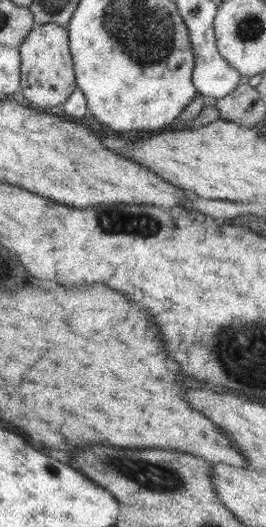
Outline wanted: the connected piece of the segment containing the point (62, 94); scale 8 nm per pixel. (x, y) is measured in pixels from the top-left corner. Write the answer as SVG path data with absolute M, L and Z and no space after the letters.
M56 23L36 24L18 50L21 58L19 93L41 110L58 110L77 88L67 28Z

